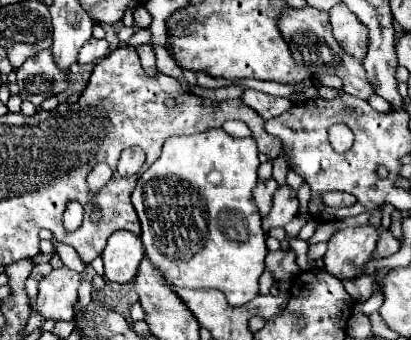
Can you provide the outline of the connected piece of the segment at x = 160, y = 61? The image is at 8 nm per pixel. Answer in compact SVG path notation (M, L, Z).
M161 46L155 48L155 56L157 56L157 68L159 68L159 72L161 72L161 74L167 74L167 76L171 76L171 78L177 78L179 84L181 84L181 90L187 92L187 90L189 90L189 84L187 84L183 72L181 72L181 68L179 68L179 66L173 62L173 58L169 56L167 48L161 48Z

